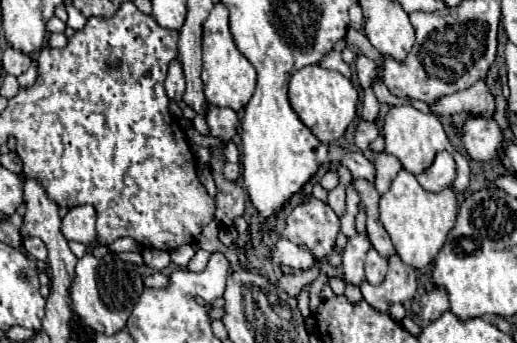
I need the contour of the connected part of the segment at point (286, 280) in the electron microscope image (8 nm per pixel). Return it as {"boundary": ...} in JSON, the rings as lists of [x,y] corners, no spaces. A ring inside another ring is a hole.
{"boundary":[[[313,266],[309,268],[307,272],[291,272],[290,274],[284,274],[274,284],[278,288],[283,288],[285,292],[289,292],[291,296],[297,296],[299,290],[305,286],[305,284],[311,284],[315,278],[319,276],[319,266]]]}

